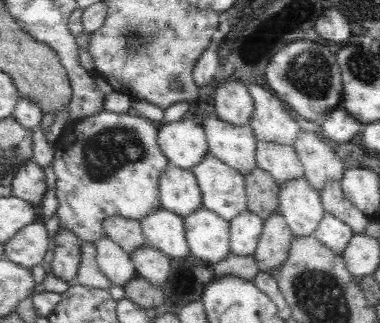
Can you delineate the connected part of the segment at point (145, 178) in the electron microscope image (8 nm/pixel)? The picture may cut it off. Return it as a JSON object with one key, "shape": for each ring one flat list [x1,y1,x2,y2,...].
{"shape":[[103,110,84,120,77,120,64,131,55,148,51,161,59,203,55,214,60,227,71,230,82,240,95,243,107,235,104,221,108,217,123,216,141,221,162,206,160,177,171,162,160,147,160,123,138,115]]}

